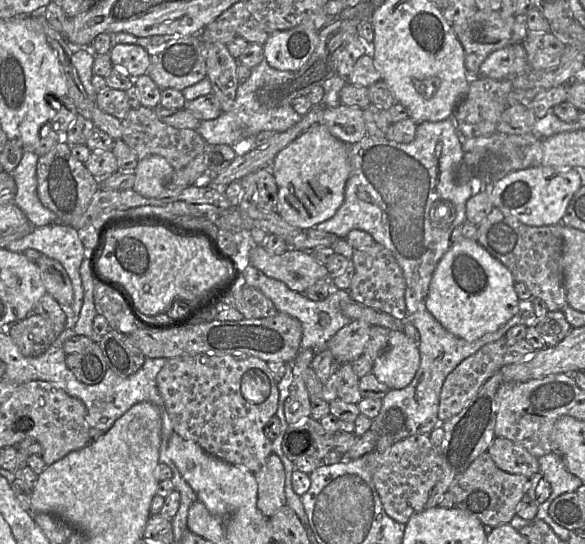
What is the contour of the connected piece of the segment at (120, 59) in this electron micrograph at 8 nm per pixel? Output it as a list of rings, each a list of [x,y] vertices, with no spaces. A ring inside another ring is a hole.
[[[116,44],[109,55],[114,67],[120,67],[130,77],[138,77],[146,74],[150,64],[151,56],[147,49],[133,44]]]

